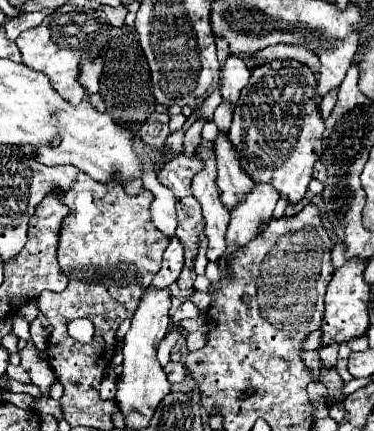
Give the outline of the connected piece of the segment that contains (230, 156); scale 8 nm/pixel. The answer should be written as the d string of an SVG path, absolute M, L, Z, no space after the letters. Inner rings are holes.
M219 131L213 141L213 151L217 157L217 189L225 207L235 207L243 201L243 195L253 187L251 177L243 171L239 163L239 153L229 141L225 131Z

